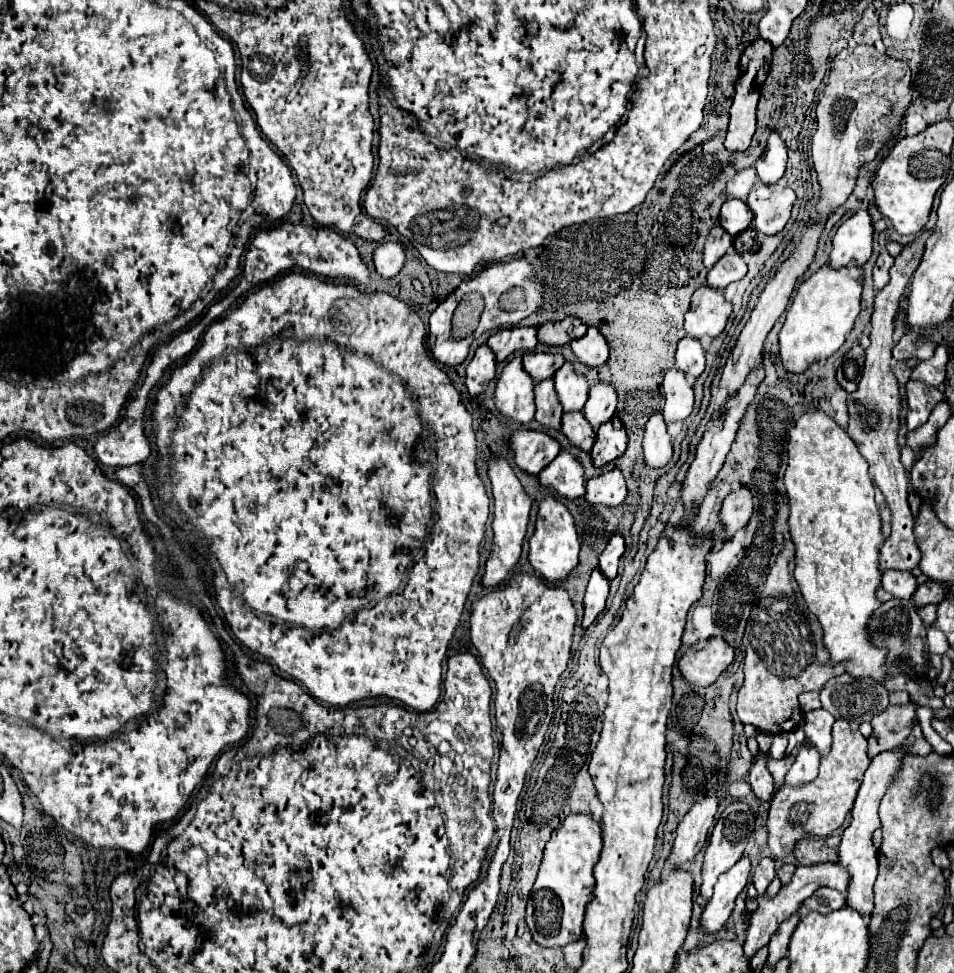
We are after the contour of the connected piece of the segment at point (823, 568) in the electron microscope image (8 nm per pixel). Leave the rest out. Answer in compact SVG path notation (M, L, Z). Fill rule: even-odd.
M820 409L806 411L790 431L788 441L788 469L784 475L784 487L790 505L790 535L796 545L796 569L794 577L798 579L800 591L808 603L808 609L818 617L824 629L824 645L830 651L832 663L848 661L846 671L854 677L874 677L876 681L886 679L884 657L886 651L872 647L866 635L866 623L874 609L878 609L876 589L880 585L880 543L882 539L882 521L880 511L874 501L874 487L868 475L868 463L860 455L858 445L850 439L846 429L842 429L830 415Z

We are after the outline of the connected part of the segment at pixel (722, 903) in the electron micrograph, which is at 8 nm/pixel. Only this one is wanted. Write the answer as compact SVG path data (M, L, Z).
M740 859L732 869L728 869L718 879L718 883L714 885L714 895L704 905L702 915L700 915L702 933L714 935L726 925L726 921L734 909L734 901L736 901L738 893L748 883L748 875L750 875L750 861Z

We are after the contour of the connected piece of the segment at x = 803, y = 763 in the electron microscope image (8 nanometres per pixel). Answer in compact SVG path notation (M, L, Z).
M800 743L796 761L786 775L786 785L804 785L804 783L812 781L818 775L818 767L820 767L818 749L814 745Z

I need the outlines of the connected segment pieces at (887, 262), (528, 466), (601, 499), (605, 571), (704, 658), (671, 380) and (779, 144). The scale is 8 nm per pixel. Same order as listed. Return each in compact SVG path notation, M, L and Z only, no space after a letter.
M882 251L878 255L878 261L874 265L874 285L876 285L876 289L880 289L882 285L888 283L888 269L890 269L892 263L894 263L894 257L888 251Z
M514 431L508 439L514 463L528 475L538 475L560 453L558 441L542 431Z
M618 469L602 473L592 477L586 483L586 495L584 499L592 505L606 505L606 507L618 507L626 499L626 483Z
M612 535L610 543L606 545L606 549L600 555L600 571L602 575L606 575L606 579L614 579L616 577L616 569L618 569L618 561L624 553L624 539L622 535Z
M714 637L692 645L678 661L678 669L688 685L708 687L722 675L722 671L732 663L732 659L734 653L726 645L726 641Z
M670 369L664 377L664 393L666 393L666 405L664 405L664 419L666 423L684 421L694 407L694 393L692 393L692 381L682 375L678 369Z
M772 133L768 137L766 151L762 157L756 161L756 171L762 183L778 183L782 179L786 169L786 145L778 137L778 133Z

